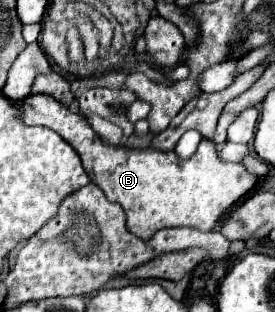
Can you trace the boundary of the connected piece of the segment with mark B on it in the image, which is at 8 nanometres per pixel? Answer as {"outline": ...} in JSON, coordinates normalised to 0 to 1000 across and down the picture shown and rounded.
{"outline":[[[109,304],[87,324],[58,330],[80,349],[80,375],[95,401],[160,401],[196,413],[262,478],[291,497],[305,548],[320,554],[327,580],[356,593],[378,625],[400,644],[422,644],[444,657],[458,683],[458,728],[473,747],[487,747],[509,766],[545,766],[567,740],[604,734],[604,728],[698,728],[727,740],[771,740],[815,696],[815,683],[902,612],[916,612],[938,587],[938,567],[902,554],[880,522],[836,529],[807,522],[785,497],[785,465],[756,446],[735,446],[720,484],[684,510],[662,516],[633,484],[611,490],[575,490],[575,484],[487,484],[487,478],[451,478],[451,471],[407,471],[385,465],[356,433],[335,446],[335,407],[291,362],[262,362],[247,343],[218,337],[204,317],[167,311],[167,304]]]}

